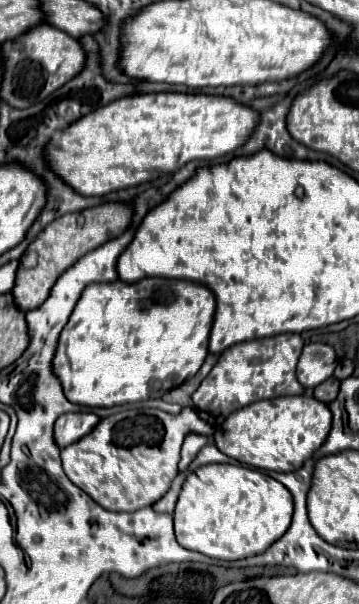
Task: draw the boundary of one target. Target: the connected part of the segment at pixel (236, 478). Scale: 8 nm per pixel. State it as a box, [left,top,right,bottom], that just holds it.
[175,463,293,559]

